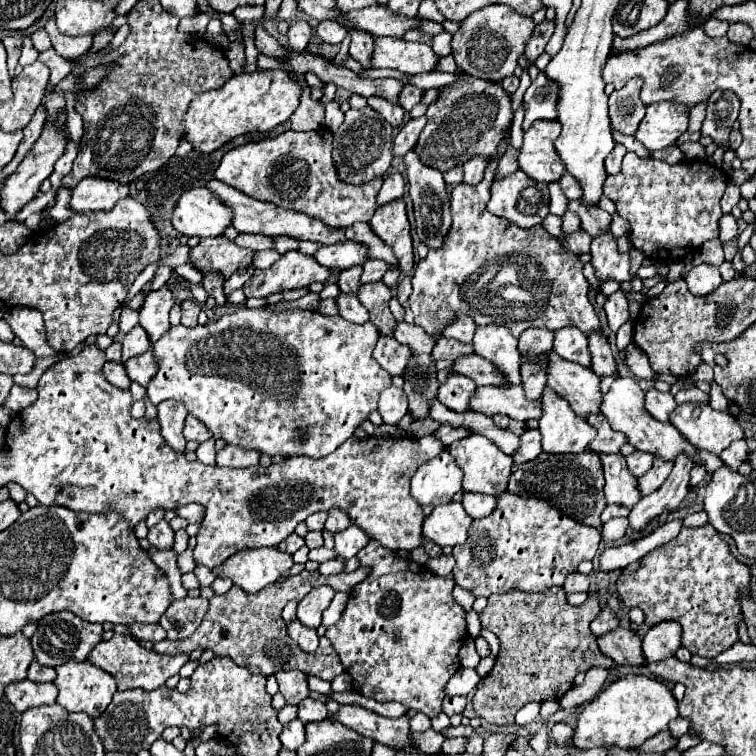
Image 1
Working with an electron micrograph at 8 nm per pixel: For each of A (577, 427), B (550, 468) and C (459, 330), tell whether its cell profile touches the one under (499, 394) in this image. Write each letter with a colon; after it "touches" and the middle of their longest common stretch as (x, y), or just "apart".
A: touches (542, 408)
B: apart
C: apart

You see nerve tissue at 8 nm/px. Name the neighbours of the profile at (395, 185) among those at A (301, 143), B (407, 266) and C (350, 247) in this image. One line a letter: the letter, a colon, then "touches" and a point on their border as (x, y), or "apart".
A: touches (378, 191)
B: touches (390, 200)
C: apart

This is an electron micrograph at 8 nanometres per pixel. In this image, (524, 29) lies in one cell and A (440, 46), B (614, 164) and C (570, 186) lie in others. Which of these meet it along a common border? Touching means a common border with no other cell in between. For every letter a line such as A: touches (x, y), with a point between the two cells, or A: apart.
A: touches (450, 43)
B: apart
C: apart

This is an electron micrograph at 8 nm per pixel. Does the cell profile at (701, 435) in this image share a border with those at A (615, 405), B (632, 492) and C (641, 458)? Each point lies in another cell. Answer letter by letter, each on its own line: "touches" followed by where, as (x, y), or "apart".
A: touches (683, 435)
B: apart
C: apart

